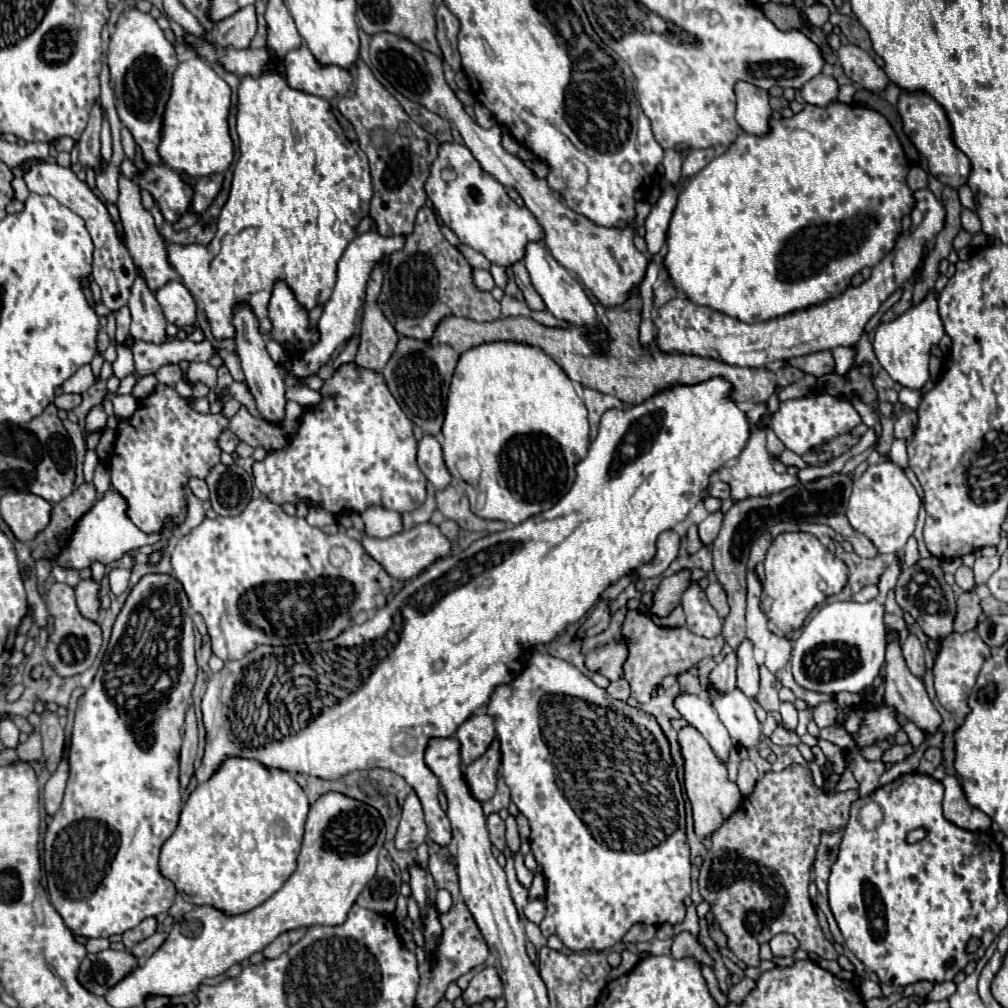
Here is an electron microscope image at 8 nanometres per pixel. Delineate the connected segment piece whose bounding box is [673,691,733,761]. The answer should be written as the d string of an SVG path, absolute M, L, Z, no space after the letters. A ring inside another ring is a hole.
M679 693L673 699L675 709L681 713L681 717L695 727L711 745L711 749L717 753L721 761L727 759L729 749L733 747L733 741L725 729L725 725L719 721L717 713L713 711L711 703L703 695L693 695L693 693Z

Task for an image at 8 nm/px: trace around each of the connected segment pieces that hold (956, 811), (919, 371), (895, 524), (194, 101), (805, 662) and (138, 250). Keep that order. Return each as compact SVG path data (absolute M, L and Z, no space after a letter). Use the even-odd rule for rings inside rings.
M947 775L943 781L945 787L945 797L943 797L943 815L951 823L955 823L961 829L967 831L989 831L991 829L991 819L969 805L965 799L965 791L961 791L961 783L957 777Z
M931 289L919 305L911 307L909 311L905 311L903 315L899 315L897 319L889 323L881 323L875 333L873 347L875 347L875 355L881 367L889 373L893 381L913 391L923 389L923 385L929 381L931 347L937 341L941 341L941 337L945 335L945 329L943 329L939 311L937 311L937 299L939 299L939 291Z
M881 461L869 465L867 471L853 483L847 519L855 531L871 539L879 553L897 553L905 547L907 539L915 531L919 507L921 499L911 481L907 479L905 471L891 461Z
M201 57L179 63L173 73L171 97L165 105L161 141L157 147L161 161L173 171L187 173L189 177L225 173L233 161L233 143L227 125L229 107L229 85Z
M893 561L881 581L878 583L879 595L867 603L853 601L835 601L823 605L821 611L805 625L801 637L793 643L791 667L795 681L817 693L837 695L841 691L859 693L869 689L879 675L879 669L885 661L887 647L887 629L885 629L886 591L891 591L899 577L899 565Z
M119 173L119 201L117 201L117 207L119 207L119 215L121 215L121 221L123 221L123 227L125 227L127 249L131 253L135 265L141 269L141 275L145 277L149 289L157 291L167 281L177 279L177 273L173 271L173 267L169 263L169 257L167 257L165 241L163 241L161 233L155 227L153 215L141 203L141 189L139 189L139 185L135 181L127 179L123 173Z

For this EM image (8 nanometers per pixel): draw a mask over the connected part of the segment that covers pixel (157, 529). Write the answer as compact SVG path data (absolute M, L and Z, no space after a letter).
M157 383L153 393L139 401L135 413L127 419L117 417L117 439L113 455L109 457L111 469L111 485L113 489L127 501L129 519L147 535L163 533L165 519L173 521L173 529L179 527L187 517L187 483L191 477L205 479L205 475L219 463L221 449L217 447L217 435L229 429L229 419L223 413L197 413L191 403L195 397L181 397L175 387L167 387Z

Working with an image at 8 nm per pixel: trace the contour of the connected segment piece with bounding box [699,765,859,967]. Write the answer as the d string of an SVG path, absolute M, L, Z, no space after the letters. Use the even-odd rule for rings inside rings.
M787 767L781 773L767 773L757 781L751 797L743 799L743 805L733 813L721 829L711 837L713 845L699 873L699 893L711 905L719 927L727 935L727 947L747 965L759 967L759 947L779 933L791 933L801 943L801 949L815 953L821 959L837 959L837 951L825 939L815 909L809 899L811 863L815 859L815 847L819 845L821 831L835 831L849 821L849 807L859 797L857 791L825 795L819 791L803 767Z

